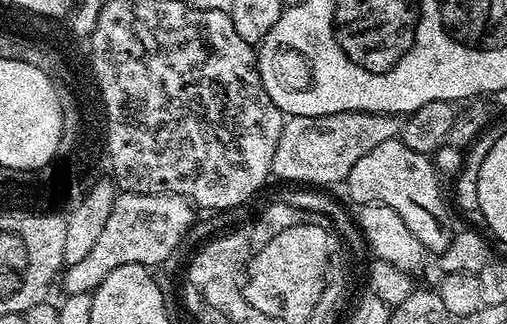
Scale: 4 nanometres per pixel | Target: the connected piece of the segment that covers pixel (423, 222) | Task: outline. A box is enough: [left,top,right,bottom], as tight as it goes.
[346,139,453,255]

